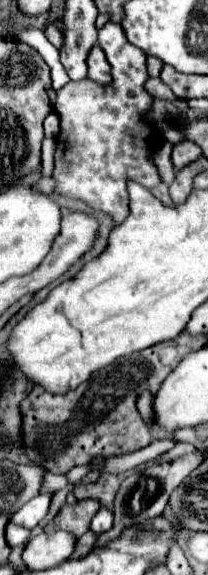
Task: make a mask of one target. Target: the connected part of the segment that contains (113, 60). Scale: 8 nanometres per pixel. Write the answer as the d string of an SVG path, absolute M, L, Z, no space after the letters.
M105 23L99 29L99 45L111 65L113 83L101 87L91 79L81 83L69 81L57 91L55 111L61 119L61 131L57 137L55 171L57 193L85 201L89 207L99 209L121 225L129 215L127 179L133 179L149 189L161 183L157 167L151 161L151 141L159 135L151 123L143 119L153 97L143 89L147 75L145 55L137 51L121 31L119 23Z

